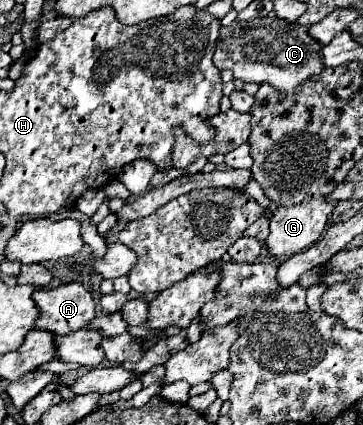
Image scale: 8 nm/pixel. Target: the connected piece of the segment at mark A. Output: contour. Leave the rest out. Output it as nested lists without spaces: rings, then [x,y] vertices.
[[[61,283],[57,289],[35,289],[33,301],[39,309],[35,329],[67,335],[83,329],[95,317],[95,301],[81,283]]]

